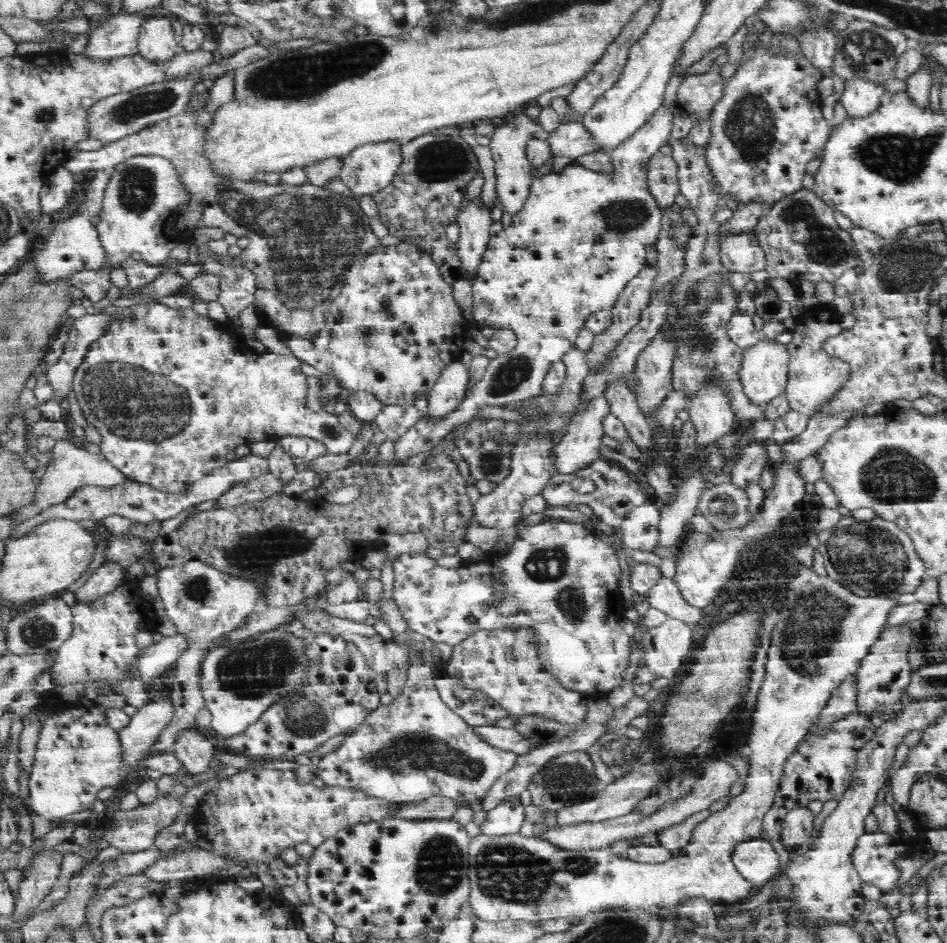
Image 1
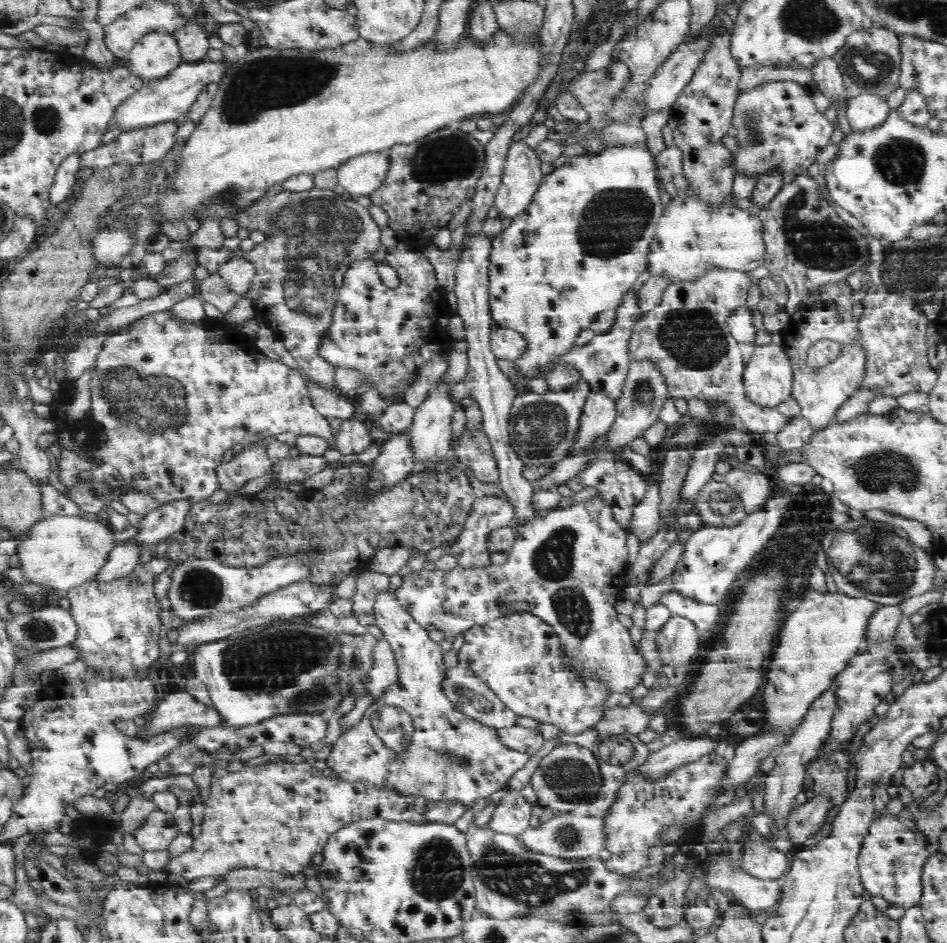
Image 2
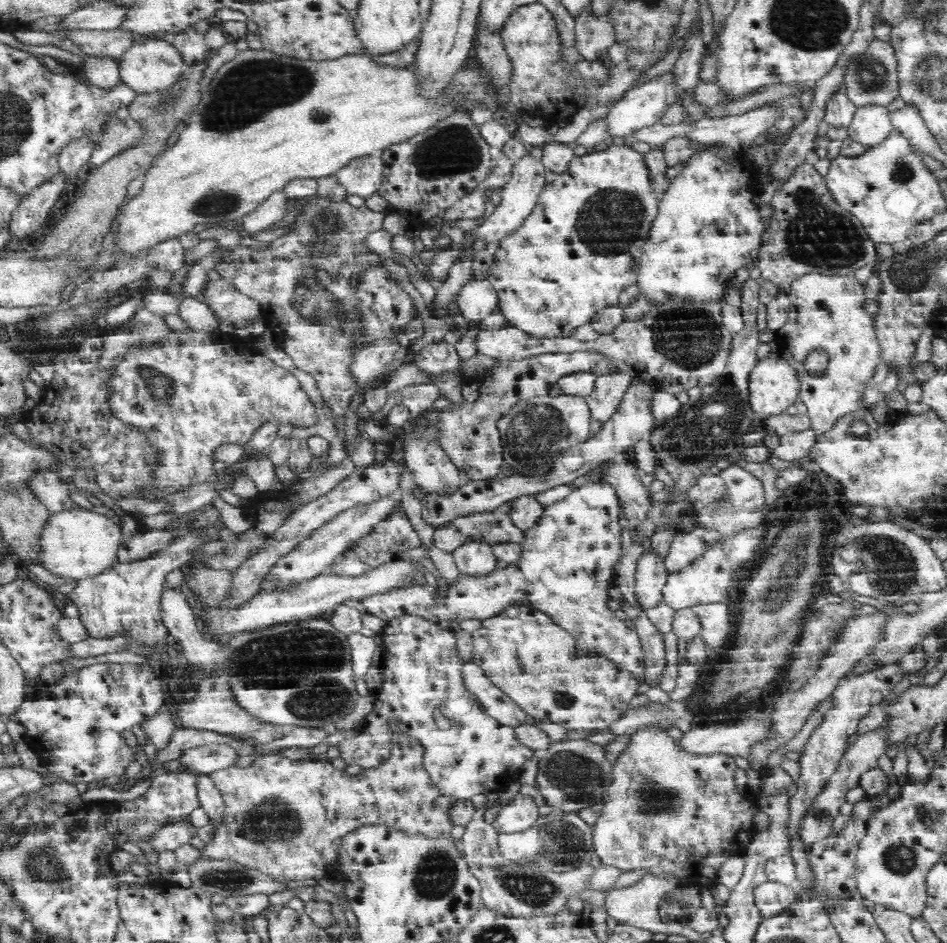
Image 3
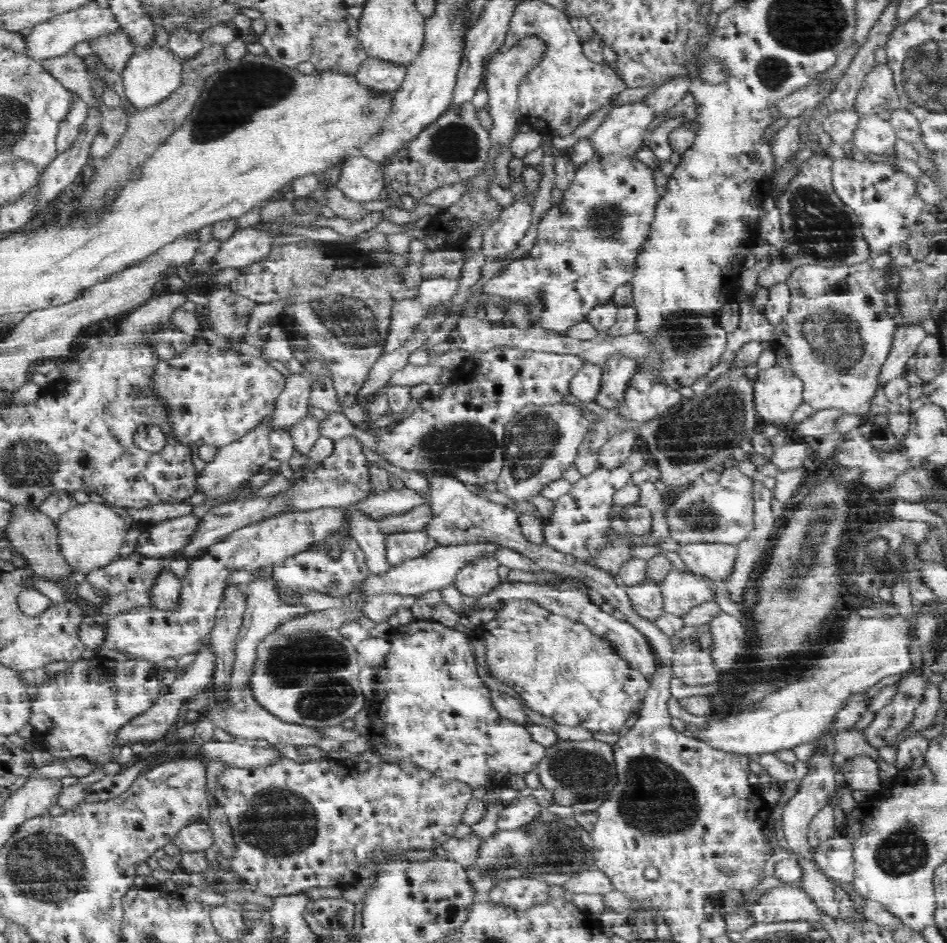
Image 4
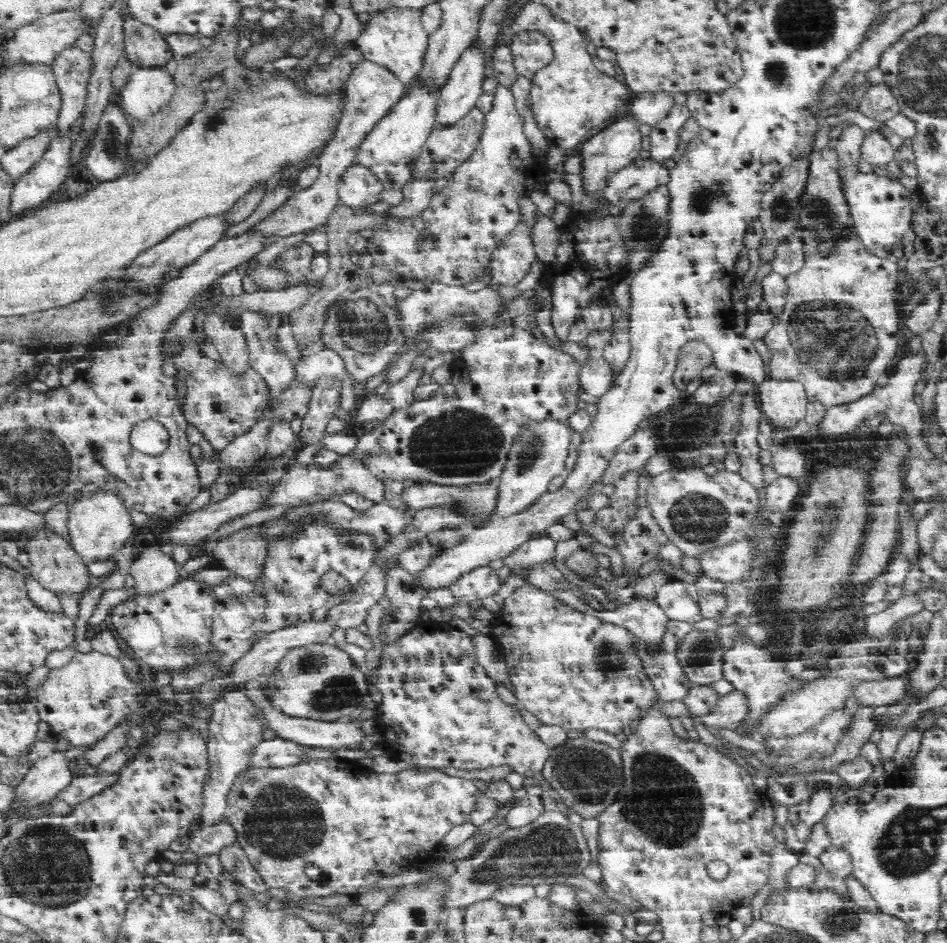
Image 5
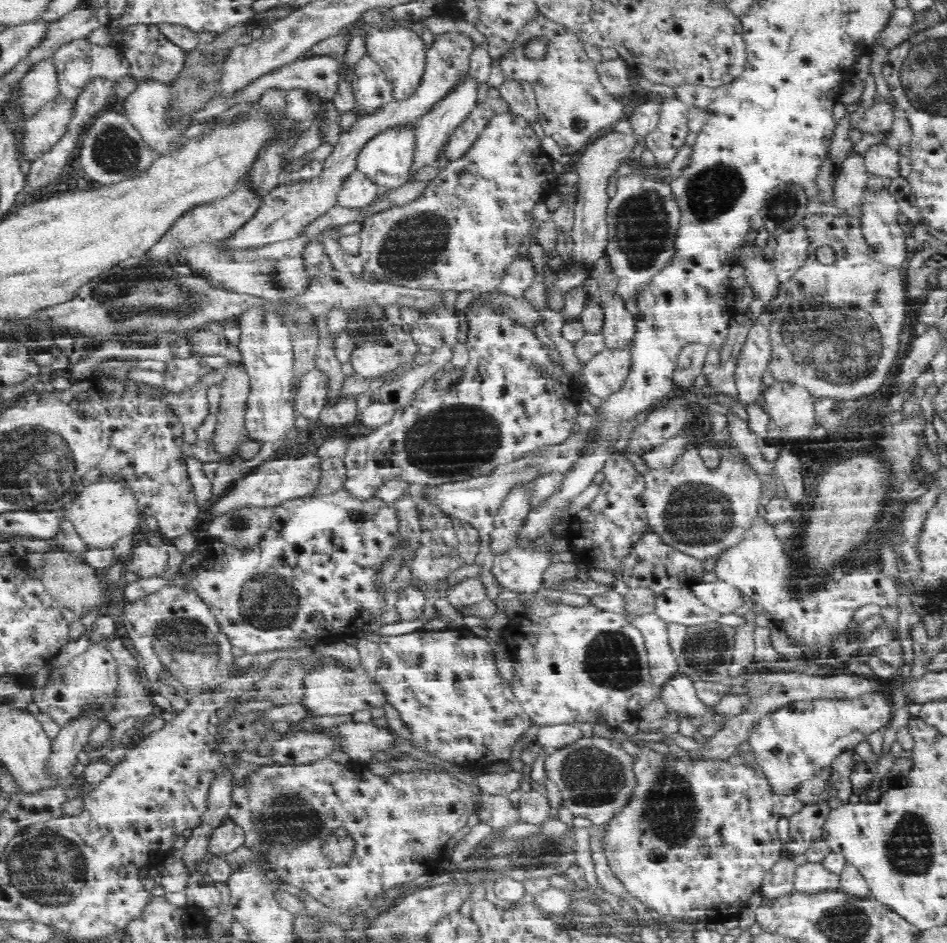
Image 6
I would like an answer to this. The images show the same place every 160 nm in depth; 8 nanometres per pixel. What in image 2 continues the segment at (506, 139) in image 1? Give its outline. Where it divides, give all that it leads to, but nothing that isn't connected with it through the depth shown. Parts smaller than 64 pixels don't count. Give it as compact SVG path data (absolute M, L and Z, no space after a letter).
M523 140L511 143L502 182L494 200L500 220L516 218L528 210L545 176L540 170L542 162L534 150Z

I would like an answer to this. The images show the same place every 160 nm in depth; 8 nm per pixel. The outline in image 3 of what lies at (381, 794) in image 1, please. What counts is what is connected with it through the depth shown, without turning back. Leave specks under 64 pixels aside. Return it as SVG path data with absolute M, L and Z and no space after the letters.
M408 615L392 618L392 620L387 621L387 626L380 635L382 636L383 642L384 667L381 672L383 674L383 681L376 694L374 694L374 697L376 698L376 700L374 700L374 712L371 711L368 716L365 717L360 734L358 734L354 740L342 740L342 742L337 744L340 757L342 757L346 764L359 765L362 766L363 769L380 766L390 758L392 746L395 745L394 738L396 737L396 734L403 734L404 737L414 738L416 742L420 742L419 745L424 750L424 758L426 758L426 760L424 760L424 767L430 774L431 780L435 786L438 787L442 793L452 795L452 797L456 797L458 800L470 799L474 794L484 793L488 795L492 792L502 792L503 790L506 790L509 783L518 781L521 776L522 768L524 768L524 764L538 755L538 751L521 743L520 739L516 737L516 731L513 726L504 726L494 717L488 715L484 710L482 703L478 701L478 697L464 685L463 666L465 662L462 662L462 658L458 656L458 644L456 644L454 632L451 632L450 629L446 630L446 628L440 628L438 622L425 619L418 615Z

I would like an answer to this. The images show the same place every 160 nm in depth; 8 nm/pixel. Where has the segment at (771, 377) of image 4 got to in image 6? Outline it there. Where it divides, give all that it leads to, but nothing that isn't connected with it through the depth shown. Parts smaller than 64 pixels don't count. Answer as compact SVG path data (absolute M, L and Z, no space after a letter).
M775 381L762 391L764 410L781 429L781 440L808 439L816 426L815 399L808 389Z

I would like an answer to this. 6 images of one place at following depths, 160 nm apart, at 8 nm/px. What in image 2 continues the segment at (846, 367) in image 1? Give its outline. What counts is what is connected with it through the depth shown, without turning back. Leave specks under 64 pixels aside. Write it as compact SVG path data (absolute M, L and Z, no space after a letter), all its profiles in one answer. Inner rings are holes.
M846 280L827 282L813 287L808 297L800 302L799 309L792 314L789 323L781 331L784 351L789 357L794 373L792 397L796 398L802 407L801 416L806 418L814 431L824 430L836 418L840 406L844 404L860 389L866 376L868 351L860 341L862 331L859 319L854 318L854 290L848 286ZM831 340L840 345L840 354L828 366L822 368L808 368L806 355L808 349L815 342Z

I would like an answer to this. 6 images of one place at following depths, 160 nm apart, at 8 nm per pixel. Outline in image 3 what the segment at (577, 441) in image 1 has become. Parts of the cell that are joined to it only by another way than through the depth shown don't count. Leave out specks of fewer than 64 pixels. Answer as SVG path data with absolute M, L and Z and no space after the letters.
M612 372L597 377L594 392L586 398L592 420L603 424L617 413L624 394L632 386L632 378L630 372Z

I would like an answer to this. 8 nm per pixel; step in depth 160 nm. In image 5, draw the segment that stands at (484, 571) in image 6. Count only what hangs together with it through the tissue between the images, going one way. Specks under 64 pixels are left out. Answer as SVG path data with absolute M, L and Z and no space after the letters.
M492 479L481 483L472 483L462 486L442 486L428 482L417 482L403 492L404 501L409 507L416 511L424 508L442 508L460 511L460 515L470 523L471 529L484 527L488 522L496 518L497 499L499 496L499 483L497 479Z

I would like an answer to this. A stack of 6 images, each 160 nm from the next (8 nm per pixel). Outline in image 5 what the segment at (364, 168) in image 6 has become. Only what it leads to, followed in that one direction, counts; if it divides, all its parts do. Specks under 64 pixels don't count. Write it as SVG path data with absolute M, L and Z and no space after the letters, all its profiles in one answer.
M418 78L407 88L411 94L402 98L384 118L363 138L358 147L356 163L369 168L380 181L383 190L402 190L414 180L412 173L424 144L435 126L435 102L440 91L424 87Z

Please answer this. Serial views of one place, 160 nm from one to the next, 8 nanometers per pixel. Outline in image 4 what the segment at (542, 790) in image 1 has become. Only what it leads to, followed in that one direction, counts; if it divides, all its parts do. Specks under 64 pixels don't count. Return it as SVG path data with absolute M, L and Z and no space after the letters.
M592 738L584 741L560 739L554 746L546 747L546 754L538 764L537 770L542 787L551 793L554 802L562 806L572 806L575 813L597 812L599 806L608 800L613 788L619 782L613 746Z

